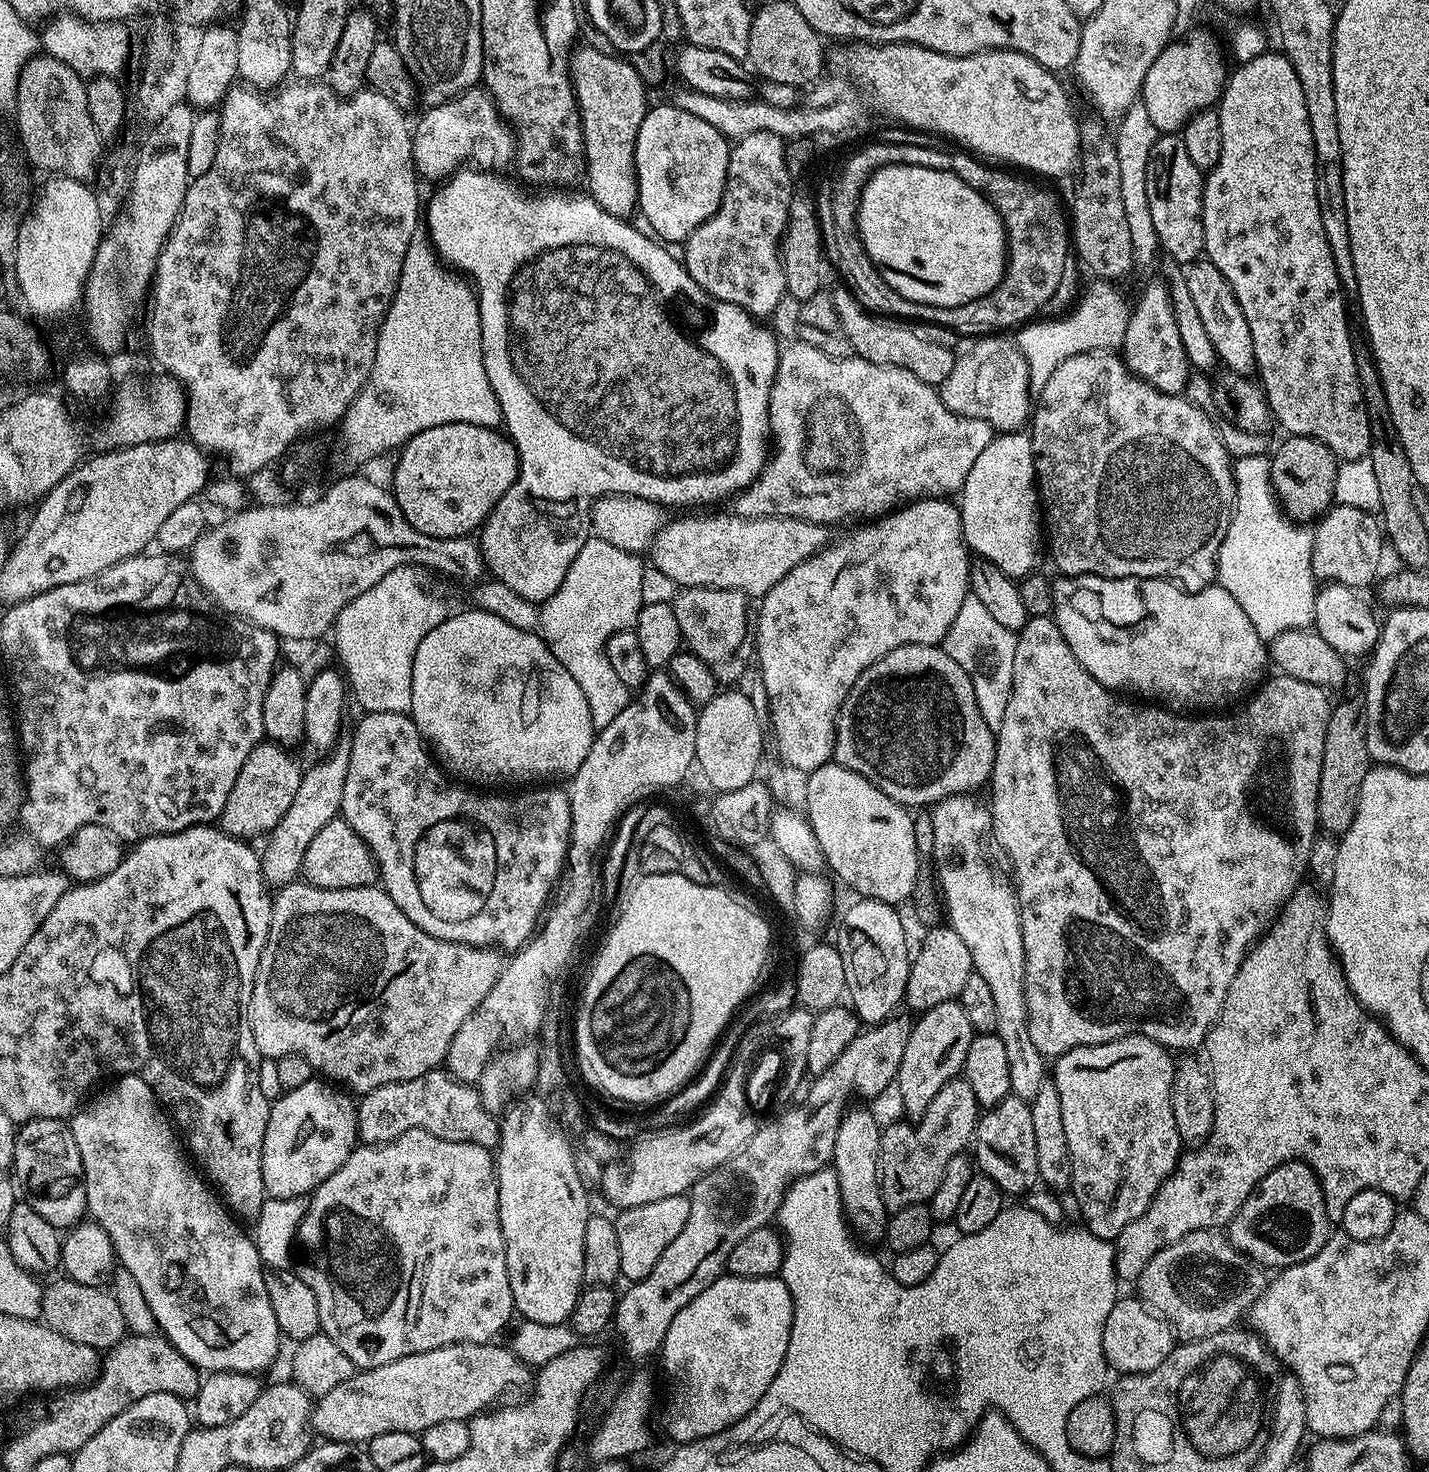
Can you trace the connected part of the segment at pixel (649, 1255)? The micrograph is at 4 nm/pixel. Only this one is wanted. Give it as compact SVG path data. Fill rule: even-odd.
M687 1195L662 1198L658 1202L646 1202L642 1206L625 1208L615 1217L618 1230L618 1251L620 1251L622 1266L620 1275L625 1281L635 1282L646 1278L650 1270L662 1258L666 1246L678 1238L686 1220L690 1218L690 1202Z

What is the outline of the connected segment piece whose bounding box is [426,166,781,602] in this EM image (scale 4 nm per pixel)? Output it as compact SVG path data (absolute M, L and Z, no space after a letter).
M464 166L453 172L447 180L437 187L440 189L429 200L427 197L426 224L428 220L428 228L426 227L426 235L436 255L440 257L441 261L449 269L470 278L470 283L476 294L476 301L480 307L480 341L482 342L482 358L486 366L486 378L490 378L490 386L500 403L503 427L506 429L513 446L516 447L516 453L520 456L520 473L516 475L514 486L510 486L510 490L506 490L504 497L494 505L492 513L488 515L487 520L484 521L479 529L478 543L480 545L480 552L484 555L487 571L495 579L502 581L506 586L510 586L510 590L514 590L514 594L522 594L522 598L543 602L552 597L554 590L558 590L558 586L562 586L562 582L566 578L566 570L570 570L570 562L574 562L574 558L578 558L578 550L582 550L584 543L590 539L592 505L602 497L637 496L638 498L652 500L655 504L661 506L669 506L668 504L716 504L719 500L726 499L727 496L729 498L735 497L743 492L744 489L749 488L751 484L755 484L760 476L760 471L768 463L770 455L768 407L770 406L770 390L772 389L773 382L776 380L776 367L780 361L781 349L779 347L776 348L775 338L760 325L763 323L757 322L751 314L743 312L742 309L733 304L715 300L709 292L702 290L702 286L698 286L698 282L694 282L694 278L690 278L690 274L684 269L683 263L677 257L675 260L664 249L667 247L653 239L647 231L644 231L645 233L639 232L632 225L632 222L619 220L610 214L606 214L606 210L602 210L602 206L598 206L598 202L594 202L591 196L587 194L575 196L575 191L572 190L529 190L523 183L517 182L515 179L512 180L507 180L504 174L497 174L492 170L481 170L475 166Z

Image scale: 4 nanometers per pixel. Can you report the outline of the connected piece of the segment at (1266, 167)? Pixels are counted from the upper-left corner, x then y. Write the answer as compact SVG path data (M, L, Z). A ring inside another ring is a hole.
M1265 50L1253 60L1243 61L1237 72L1229 75L1224 93L1218 101L1220 125L1222 126L1222 158L1218 166L1207 173L1204 182L1204 251L1207 260L1230 282L1242 314L1246 314L1246 326L1250 326L1250 338L1254 338L1254 358L1258 369L1258 380L1268 399L1269 413L1285 428L1285 433L1294 436L1309 436L1326 446L1341 461L1357 460L1368 455L1370 446L1370 422L1366 414L1366 402L1358 382L1358 370L1354 366L1354 337L1348 333L1348 312L1344 309L1346 293L1340 286L1338 270L1334 266L1334 254L1330 254L1330 242L1326 242L1326 230L1322 230L1322 214L1318 214L1318 186L1316 185L1316 159L1314 138L1310 134L1310 114L1306 114L1306 97L1302 94L1302 82L1283 51Z

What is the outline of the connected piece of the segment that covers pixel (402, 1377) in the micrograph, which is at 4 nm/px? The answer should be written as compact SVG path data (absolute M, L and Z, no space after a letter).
M496 1342L451 1344L418 1354L410 1354L406 1358L398 1358L382 1366L357 1371L356 1375L351 1376L339 1386L334 1386L334 1390L330 1390L313 1403L311 1431L328 1442L360 1446L378 1438L378 1434L394 1434L395 1432L423 1434L437 1422L454 1422L455 1420L467 1422L473 1416L489 1411L497 1402L508 1398L503 1396L508 1396L511 1392L520 1392L524 1387L525 1391L533 1383L533 1369L518 1359L511 1347L499 1348L498 1345L499 1343Z

